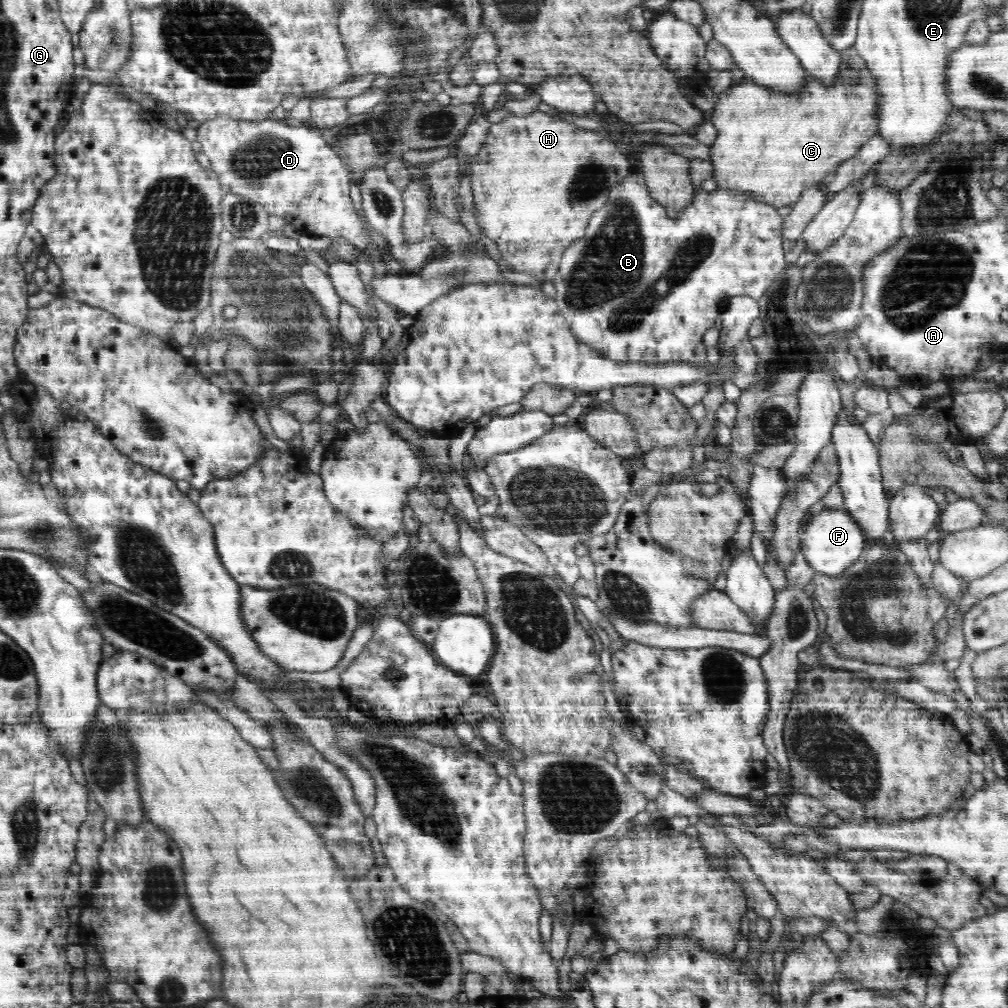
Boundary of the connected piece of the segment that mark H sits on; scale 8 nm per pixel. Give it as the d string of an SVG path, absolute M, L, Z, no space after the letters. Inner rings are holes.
M539 110L527 114L526 117L510 115L508 118L504 118L504 120L491 125L484 147L478 152L478 156L474 156L474 160L470 159L470 162L472 165L472 168L470 168L470 178L472 178L472 190L474 190L474 206L476 206L478 214L480 214L480 226L482 226L482 230L498 244L498 248L502 252L502 258L514 268L514 271L525 272L531 277L542 280L541 283L554 281L564 250L572 242L576 242L576 238L584 236L584 230L586 230L592 214L596 210L600 210L608 202L608 192L610 192L608 186L612 186L612 182L617 183L616 180L621 181L631 173L628 158L620 152L616 144L610 141L610 139L606 139L606 137L602 137L599 133L587 130L582 126L564 121L562 118L548 115Z

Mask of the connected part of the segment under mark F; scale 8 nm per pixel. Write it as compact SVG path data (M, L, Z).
M824 509L820 514L815 514L808 522L808 527L801 538L802 553L806 561L816 573L825 574L828 577L841 575L854 562L862 557L868 541L864 531L856 523L855 518L846 510Z

